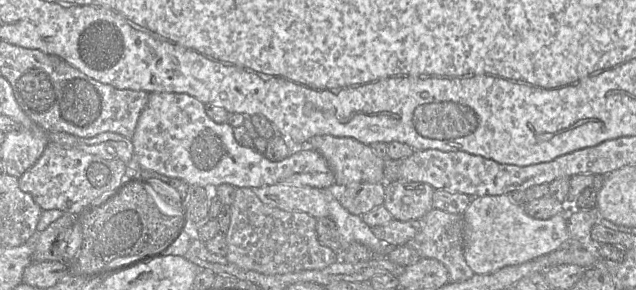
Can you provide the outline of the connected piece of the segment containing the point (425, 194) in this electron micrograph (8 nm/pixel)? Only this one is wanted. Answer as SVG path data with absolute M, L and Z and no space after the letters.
M393 181L384 185L383 205L395 220L419 220L433 209L435 189L428 183Z

